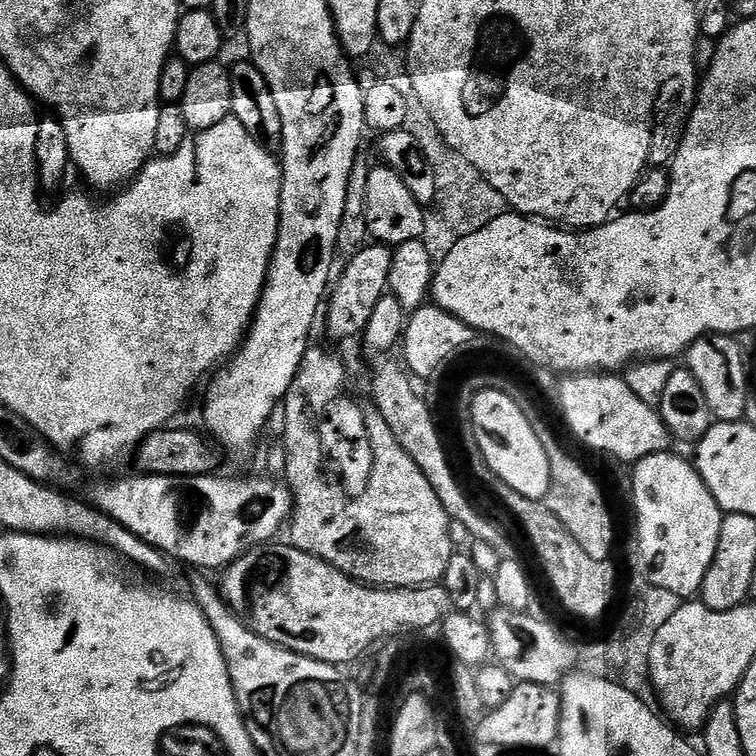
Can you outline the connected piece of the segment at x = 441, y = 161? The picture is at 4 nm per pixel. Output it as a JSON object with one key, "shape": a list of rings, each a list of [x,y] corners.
{"shape":[[[432,130],[429,133],[428,140],[427,136],[421,139],[420,151],[434,170],[434,208],[440,213],[437,216],[429,215],[425,219],[422,239],[430,258],[439,262],[446,258],[446,254],[450,254],[450,250],[454,250],[454,246],[458,246],[458,242],[462,242],[462,238],[474,234],[474,230],[482,230],[482,226],[494,222],[494,218],[505,215],[506,205],[502,194],[498,194],[498,190],[486,182],[484,175],[474,170],[466,158],[462,158],[462,154],[455,152],[440,137],[439,132]]]}

